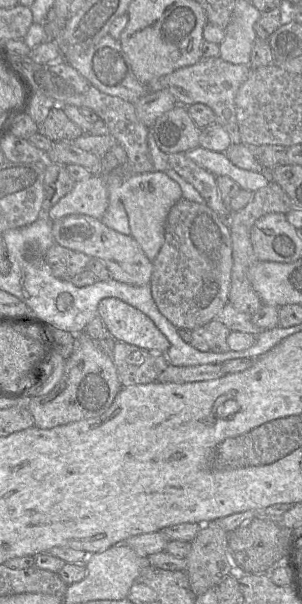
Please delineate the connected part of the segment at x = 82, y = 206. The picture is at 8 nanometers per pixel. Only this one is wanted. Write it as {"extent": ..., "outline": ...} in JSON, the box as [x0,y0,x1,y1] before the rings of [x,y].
{"extent":[49,174,108,222],"outline":[[[103,174],[75,182],[73,189],[49,210],[54,222],[70,214],[84,214],[101,220],[108,207],[108,189]]]}

